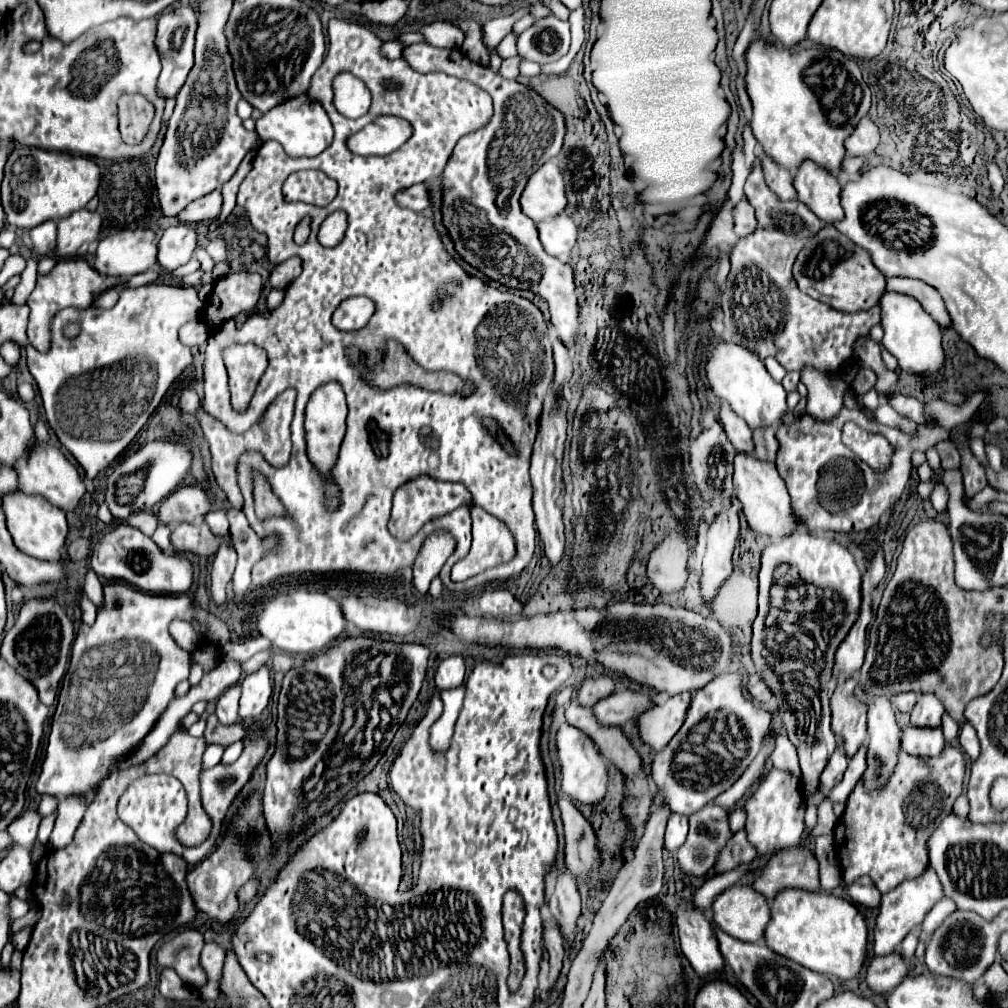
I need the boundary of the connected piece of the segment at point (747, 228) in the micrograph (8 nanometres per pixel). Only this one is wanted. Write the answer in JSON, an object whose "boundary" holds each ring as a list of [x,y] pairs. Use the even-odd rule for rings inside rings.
{"boundary":[[[739,201],[733,207],[733,221],[735,221],[735,235],[737,237],[745,237],[745,235],[753,233],[753,229],[755,229],[755,211],[751,209],[751,205],[747,201]]]}

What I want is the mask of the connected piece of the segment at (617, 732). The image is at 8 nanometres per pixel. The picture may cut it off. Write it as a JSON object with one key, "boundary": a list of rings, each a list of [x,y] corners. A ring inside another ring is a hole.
{"boundary":[[[577,699],[571,701],[571,705],[569,705],[567,711],[565,711],[565,717],[567,717],[567,721],[569,721],[571,725],[575,725],[575,727],[581,729],[583,733],[587,733],[587,735],[595,741],[595,745],[599,747],[601,755],[603,755],[611,765],[615,765],[615,767],[621,771],[621,775],[625,777],[625,797],[623,797],[623,803],[621,803],[621,811],[623,811],[625,819],[629,821],[629,831],[627,831],[627,839],[625,839],[625,845],[623,845],[625,863],[627,863],[627,859],[631,859],[631,853],[635,851],[635,839],[641,835],[641,831],[643,831],[643,827],[645,827],[645,823],[647,823],[647,819],[649,819],[649,815],[651,815],[653,799],[655,799],[653,793],[651,793],[649,787],[647,787],[647,773],[645,773],[645,769],[643,769],[643,765],[641,765],[641,755],[639,755],[637,749],[631,745],[631,741],[627,739],[627,735],[623,733],[621,727],[601,725],[601,723],[597,721],[595,713],[593,713],[591,709],[579,705]]]}

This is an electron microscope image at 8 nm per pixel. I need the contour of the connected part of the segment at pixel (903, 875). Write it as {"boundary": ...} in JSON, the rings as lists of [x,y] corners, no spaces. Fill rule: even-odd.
{"boundary":[[[947,745],[937,759],[911,757],[903,751],[895,775],[881,793],[867,793],[859,781],[835,827],[835,849],[843,879],[851,883],[861,875],[869,875],[881,895],[885,895],[903,881],[925,873],[929,867],[927,837],[931,837],[939,827],[939,821],[953,811],[955,799],[963,793],[963,777],[963,753],[957,747]]]}

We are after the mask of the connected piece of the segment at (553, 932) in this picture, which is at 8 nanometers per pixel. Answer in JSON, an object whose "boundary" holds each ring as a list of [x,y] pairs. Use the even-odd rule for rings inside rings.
{"boundary":[[[553,919],[545,921],[545,949],[549,951],[549,987],[555,987],[561,973],[561,961],[565,949],[563,949],[563,937]]]}

